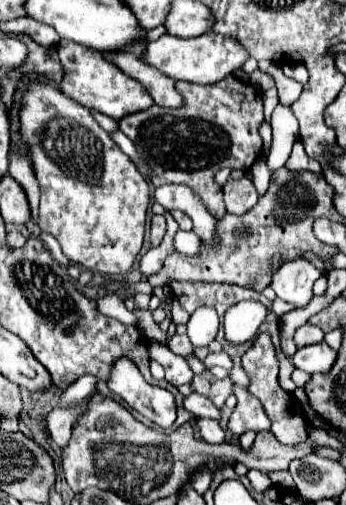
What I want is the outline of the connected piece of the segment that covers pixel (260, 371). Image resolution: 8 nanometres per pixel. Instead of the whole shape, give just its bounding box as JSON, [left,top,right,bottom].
[243,333,309,445]

